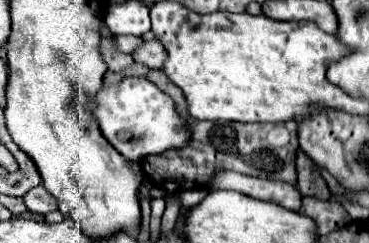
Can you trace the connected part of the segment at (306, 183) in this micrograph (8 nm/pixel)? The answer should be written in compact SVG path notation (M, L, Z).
M297 153L297 189L301 195L315 199L331 199L331 191L319 175L319 167L303 153Z

